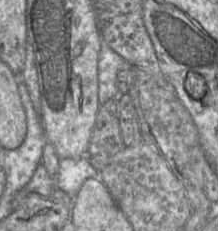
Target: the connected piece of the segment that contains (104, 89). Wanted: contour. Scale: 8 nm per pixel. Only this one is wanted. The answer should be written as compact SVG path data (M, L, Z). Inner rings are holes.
M102 40L98 58L98 99L100 105L116 97L117 74L131 66Z

